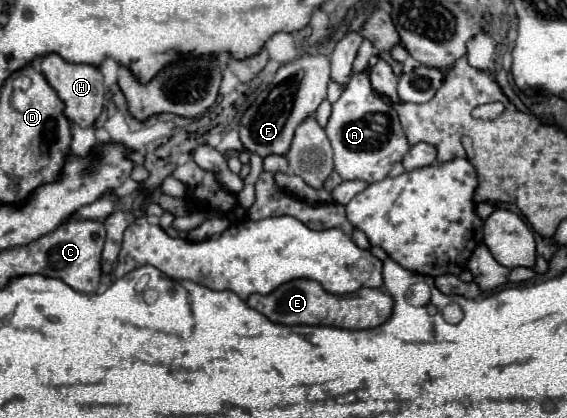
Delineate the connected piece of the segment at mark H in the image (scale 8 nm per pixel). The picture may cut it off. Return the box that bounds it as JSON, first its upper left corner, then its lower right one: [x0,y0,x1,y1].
[42,54,104,128]

